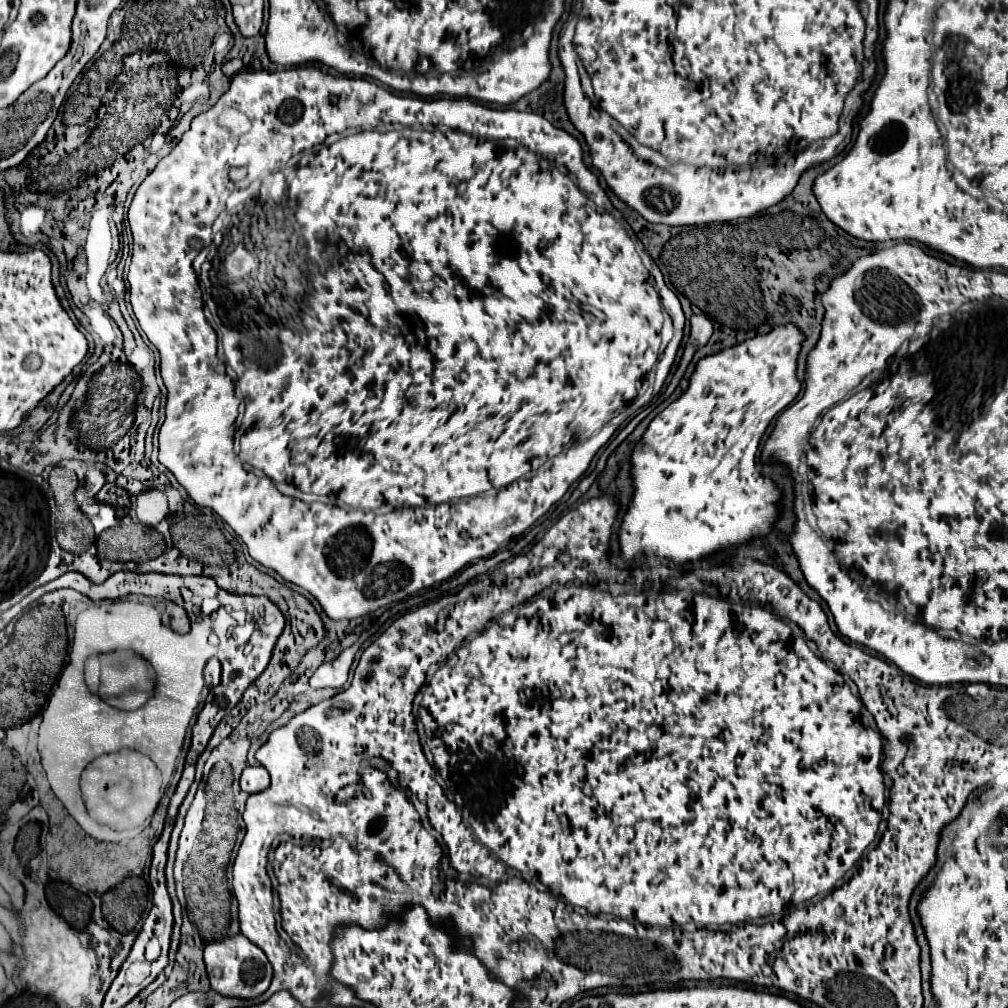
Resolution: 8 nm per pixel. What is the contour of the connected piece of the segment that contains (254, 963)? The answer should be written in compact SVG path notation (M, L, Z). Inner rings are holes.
M241 933L223 941L207 943L203 961L207 967L211 989L225 997L255 999L269 989L273 967L267 961L267 955L257 945L251 945L251 941L247 941L247 937L243 937Z

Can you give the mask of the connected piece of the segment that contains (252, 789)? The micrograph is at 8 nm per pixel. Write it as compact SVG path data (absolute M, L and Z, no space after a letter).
M245 767L241 775L241 789L247 793L261 793L269 787L269 773L263 767Z

